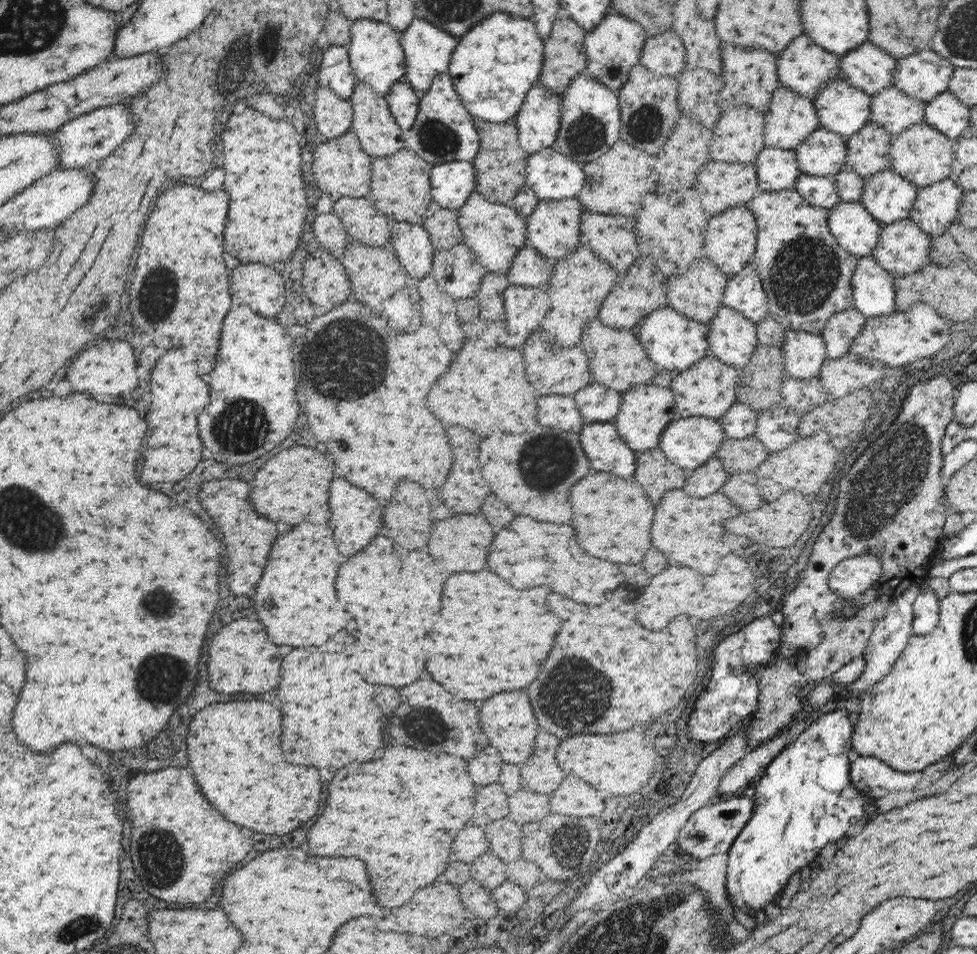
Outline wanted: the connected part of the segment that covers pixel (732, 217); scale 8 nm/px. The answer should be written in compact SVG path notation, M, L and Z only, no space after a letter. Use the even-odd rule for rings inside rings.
M749 206L730 208L708 222L704 250L708 258L714 264L720 264L724 272L732 272L732 275L736 275L752 262L757 245L757 230L757 222Z

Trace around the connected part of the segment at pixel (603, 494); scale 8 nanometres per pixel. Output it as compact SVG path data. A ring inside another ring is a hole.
M602 471L600 474L588 474L572 488L570 502L580 546L588 550L588 554L610 562L636 564L650 548L654 504L634 478L626 476L626 480L622 480L618 475Z

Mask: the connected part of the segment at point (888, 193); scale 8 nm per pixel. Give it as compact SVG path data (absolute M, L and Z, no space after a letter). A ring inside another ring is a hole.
M893 170L866 179L861 204L882 224L910 219L919 188Z

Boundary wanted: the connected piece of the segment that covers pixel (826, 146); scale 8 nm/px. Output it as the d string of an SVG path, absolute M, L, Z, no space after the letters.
M820 127L796 151L800 172L806 175L834 177L847 169L847 138Z

